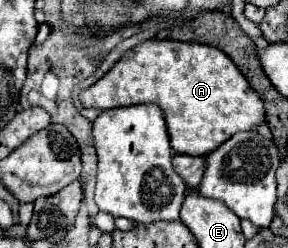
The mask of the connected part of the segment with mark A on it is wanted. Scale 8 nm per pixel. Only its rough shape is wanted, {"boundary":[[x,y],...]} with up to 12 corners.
{"boundary":[[142,42],[78,98],[154,102],[172,148],[210,154],[264,122],[218,48]]}

